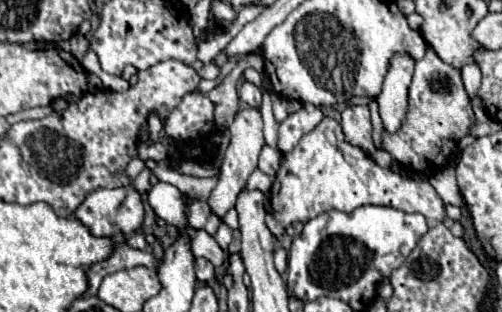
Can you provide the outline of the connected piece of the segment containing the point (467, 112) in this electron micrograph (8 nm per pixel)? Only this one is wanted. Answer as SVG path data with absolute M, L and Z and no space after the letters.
M428 48L424 58L416 60L416 72L408 94L408 114L396 132L382 130L382 148L388 150L406 170L424 172L442 168L448 160L448 150L444 150L442 140L450 138L458 142L474 122L470 96L464 90L460 70L442 62L438 54Z

